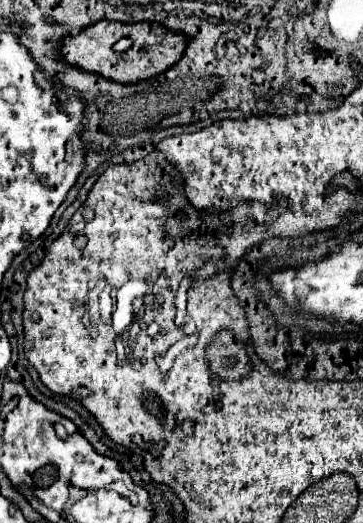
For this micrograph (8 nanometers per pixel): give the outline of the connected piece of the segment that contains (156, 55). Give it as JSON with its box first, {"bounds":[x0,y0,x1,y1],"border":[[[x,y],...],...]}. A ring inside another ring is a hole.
{"bounds":[59,20,187,84],"border":[[[99,20],[83,28],[77,36],[63,38],[59,54],[73,68],[103,76],[119,84],[135,84],[139,80],[147,80],[157,74],[163,74],[167,68],[171,68],[183,56],[185,46],[187,46],[187,36],[173,34],[171,30],[167,30],[165,26],[157,22],[123,24],[123,22],[113,22],[113,20]],[[121,38],[129,38],[133,46],[119,54],[119,52],[113,52],[111,48]]]}

